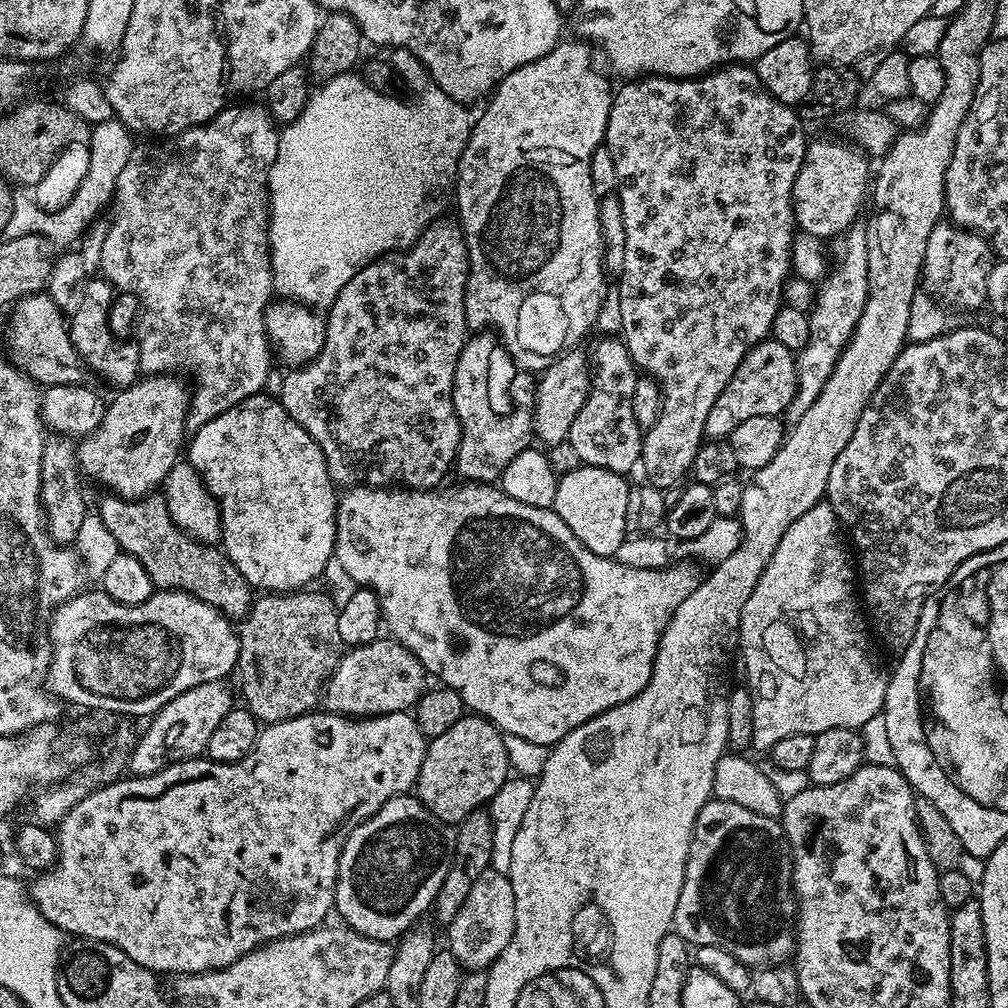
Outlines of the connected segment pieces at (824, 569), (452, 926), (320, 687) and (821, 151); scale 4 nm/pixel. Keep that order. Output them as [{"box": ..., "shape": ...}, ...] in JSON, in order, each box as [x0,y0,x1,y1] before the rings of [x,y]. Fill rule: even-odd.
[{"box":[738,502,888,753],"shape":[[[821,502],[806,510],[802,518],[798,518],[782,534],[778,542],[778,550],[770,558],[764,573],[758,578],[758,586],[754,586],[754,594],[746,598],[746,606],[742,606],[742,618],[740,619],[740,635],[738,637],[739,655],[744,655],[744,672],[748,675],[746,687],[752,694],[752,705],[754,706],[754,736],[752,748],[755,751],[767,753],[774,746],[774,742],[782,742],[782,738],[790,738],[790,734],[810,734],[816,736],[826,730],[835,728],[863,729],[863,724],[868,724],[872,719],[879,717],[884,711],[884,699],[888,689],[888,676],[880,669],[878,661],[872,657],[872,648],[868,645],[870,632],[866,627],[865,617],[862,615],[862,604],[858,599],[858,584],[854,579],[854,564],[848,561],[848,552],[840,541],[841,529],[834,510],[827,502]]]},{"box":[447,867,515,970],"shape":[[[490,867],[474,881],[470,894],[466,894],[466,902],[462,902],[458,914],[447,925],[447,951],[454,954],[461,969],[481,968],[481,970],[487,970],[512,941],[515,925],[514,890],[505,873]]]},{"box":[238,590,346,725],"shape":[[[297,590],[287,594],[257,595],[239,625],[240,650],[244,653],[238,665],[240,692],[244,695],[242,704],[257,721],[265,725],[298,718],[313,711],[321,703],[325,682],[332,677],[332,671],[336,669],[346,651],[346,645],[338,634],[340,610],[337,601],[332,601],[324,592],[312,591]],[[248,652],[260,652],[260,657],[251,660]]]},{"box":[792,140,870,238],"shape":[[[816,140],[813,144],[811,141],[804,149],[804,164],[798,170],[798,178],[794,178],[792,187],[792,213],[796,219],[795,227],[806,235],[828,238],[838,232],[847,233],[853,227],[852,222],[859,214],[863,200],[865,203],[870,182],[869,157],[860,148],[840,140]]]}]

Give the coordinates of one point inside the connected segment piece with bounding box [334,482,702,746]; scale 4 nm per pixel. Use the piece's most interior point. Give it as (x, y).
(535, 633)

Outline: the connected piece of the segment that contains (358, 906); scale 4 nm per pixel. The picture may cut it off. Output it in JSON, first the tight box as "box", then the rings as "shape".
{"box":[335,794,456,941],"shape":[[[412,794],[395,796],[386,801],[376,813],[364,820],[346,838],[336,875],[335,911],[347,927],[375,940],[395,941],[417,923],[427,908],[433,907],[442,878],[450,870],[456,845],[453,825],[440,820],[423,802]]]}

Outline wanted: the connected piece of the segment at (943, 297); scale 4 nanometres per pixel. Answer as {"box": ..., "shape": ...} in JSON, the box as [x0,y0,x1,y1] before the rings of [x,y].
{"box":[922,221,994,308],"shape":[[[949,221],[937,222],[926,242],[922,284],[932,298],[947,307],[981,308],[987,303],[986,282],[994,263],[994,253],[980,233],[970,232]]]}

